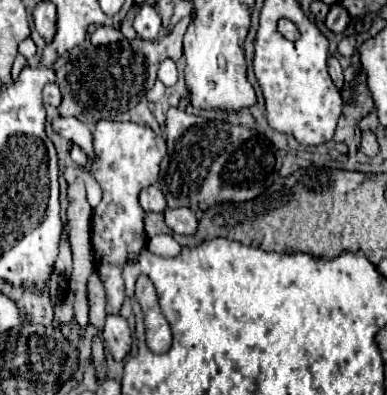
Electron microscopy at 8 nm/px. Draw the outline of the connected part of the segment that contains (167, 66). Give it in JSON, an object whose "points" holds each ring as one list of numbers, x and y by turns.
{"points":[[166,59,166,61,162,61,162,63,160,63,158,79,160,79,166,87,176,85,176,63,174,63,172,59]]}

